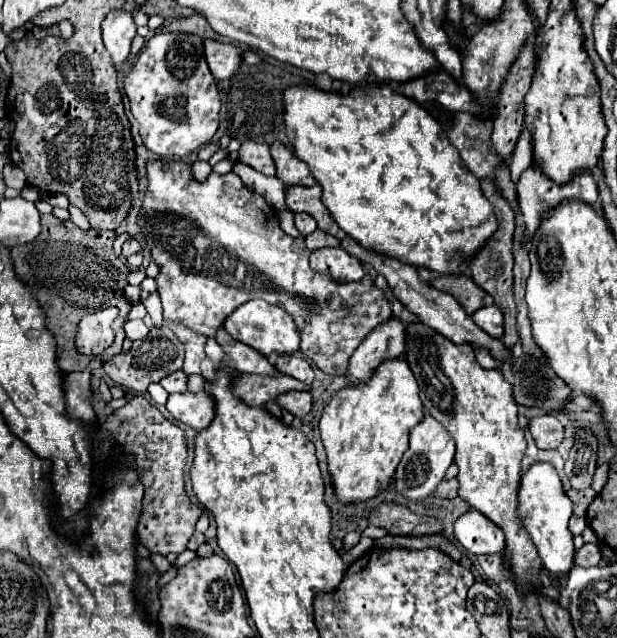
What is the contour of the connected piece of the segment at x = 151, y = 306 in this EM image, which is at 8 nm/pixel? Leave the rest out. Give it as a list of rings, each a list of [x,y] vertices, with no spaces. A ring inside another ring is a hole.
[[[153,292],[147,300],[143,300],[143,304],[145,304],[145,308],[147,308],[147,312],[149,312],[149,316],[151,316],[153,324],[155,324],[155,326],[163,326],[163,316],[161,316],[161,300],[157,298],[157,292]]]

